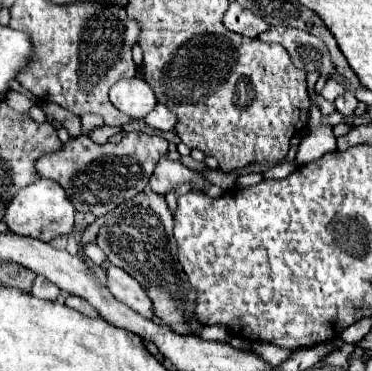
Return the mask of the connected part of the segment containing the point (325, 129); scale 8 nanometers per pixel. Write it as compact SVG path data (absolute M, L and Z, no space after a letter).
M311 91L311 111L309 111L309 133L301 139L299 151L297 151L297 163L309 163L315 159L321 159L325 153L335 151L335 135L331 125L323 123L323 113L319 111L315 103L315 91Z

